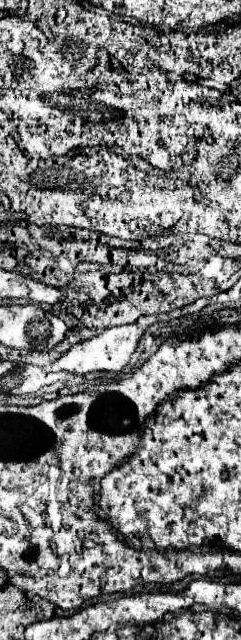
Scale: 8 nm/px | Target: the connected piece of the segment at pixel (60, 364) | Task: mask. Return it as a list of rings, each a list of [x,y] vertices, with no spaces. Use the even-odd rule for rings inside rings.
[[[138,325],[110,327],[110,329],[106,329],[98,337],[90,337],[86,341],[76,343],[70,351],[66,351],[60,359],[56,359],[50,369],[52,371],[66,371],[66,373],[72,373],[72,375],[84,375],[84,373],[92,373],[92,371],[120,373],[128,365],[130,355],[134,353],[134,349],[136,349],[142,333],[144,333],[144,329],[140,329]]]

